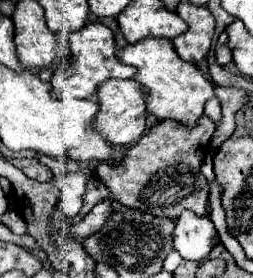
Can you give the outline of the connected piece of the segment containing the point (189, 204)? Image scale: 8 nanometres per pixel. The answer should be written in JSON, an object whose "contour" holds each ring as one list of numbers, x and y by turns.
{"contour":[[200,116,192,128,176,120,164,120,146,136,142,136,134,146,130,146,120,162,98,164,96,176,104,182,110,194,106,200,96,204,80,222,72,224,70,220,64,220,68,234,76,240,86,240,88,236,96,234,112,218,114,200,122,206,130,206,152,216,166,216,170,220,176,220,182,210,192,210,196,216,208,214,208,182,200,172,200,164,210,146,214,130,216,124,208,116]]}

